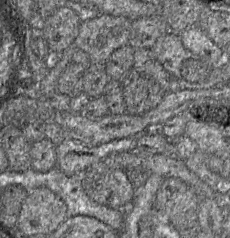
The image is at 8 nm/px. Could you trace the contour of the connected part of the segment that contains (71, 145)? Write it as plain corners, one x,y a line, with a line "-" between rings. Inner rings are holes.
66,138
56,146
56,167
66,175
82,175
93,163
98,163
110,154
135,151
136,138
120,138
96,146

